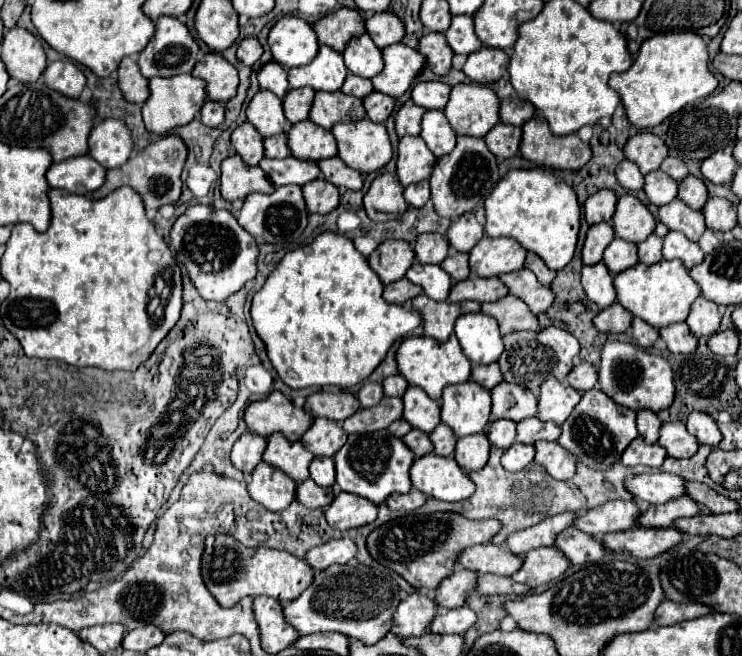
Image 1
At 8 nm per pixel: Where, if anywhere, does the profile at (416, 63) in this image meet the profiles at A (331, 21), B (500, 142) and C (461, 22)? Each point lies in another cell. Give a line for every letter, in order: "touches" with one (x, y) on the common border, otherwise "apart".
A: apart
B: apart
C: apart

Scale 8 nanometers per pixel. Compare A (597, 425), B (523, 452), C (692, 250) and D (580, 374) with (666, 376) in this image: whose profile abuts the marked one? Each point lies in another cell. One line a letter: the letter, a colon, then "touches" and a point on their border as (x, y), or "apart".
A: touches (614, 400)
B: apart
C: apart
D: touches (597, 377)

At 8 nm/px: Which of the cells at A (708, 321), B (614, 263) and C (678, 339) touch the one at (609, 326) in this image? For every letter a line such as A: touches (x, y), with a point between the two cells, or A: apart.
A: apart
B: apart
C: apart

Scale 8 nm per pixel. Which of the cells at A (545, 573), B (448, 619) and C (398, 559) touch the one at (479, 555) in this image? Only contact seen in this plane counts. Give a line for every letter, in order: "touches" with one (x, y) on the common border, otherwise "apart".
A: touches (520, 567)
B: apart
C: touches (468, 547)

